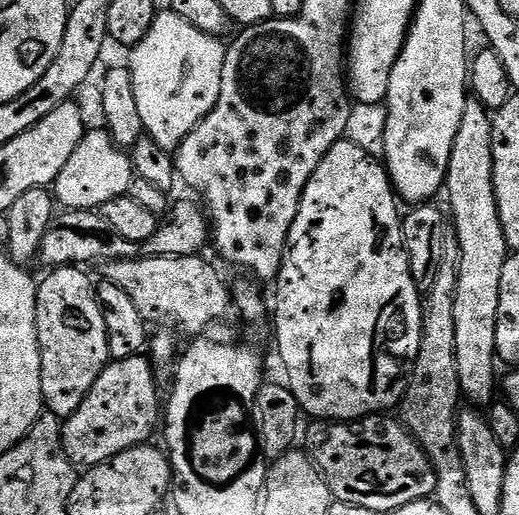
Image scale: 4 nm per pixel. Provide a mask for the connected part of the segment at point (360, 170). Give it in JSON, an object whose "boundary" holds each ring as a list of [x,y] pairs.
{"boundary":[[[341,141],[317,164],[317,172],[309,180],[305,192],[299,201],[297,216],[289,232],[287,250],[283,253],[283,263],[279,277],[273,283],[275,289],[275,342],[279,345],[279,358],[283,361],[283,370],[287,373],[286,385],[291,387],[293,396],[297,396],[300,411],[307,410],[315,420],[358,420],[380,412],[391,412],[403,400],[407,390],[407,380],[421,348],[423,331],[423,298],[409,272],[409,260],[403,247],[403,219],[400,203],[392,187],[391,179],[382,161],[376,160],[349,141]]]}

